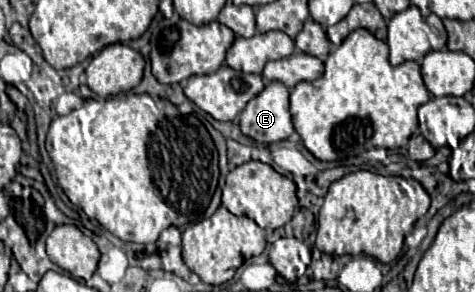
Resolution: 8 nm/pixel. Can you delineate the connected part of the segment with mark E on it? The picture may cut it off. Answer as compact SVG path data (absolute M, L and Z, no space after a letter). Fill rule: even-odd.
M274 81L264 91L248 101L240 113L240 129L244 135L258 143L278 143L294 133L294 125L288 111L290 91L282 83Z

